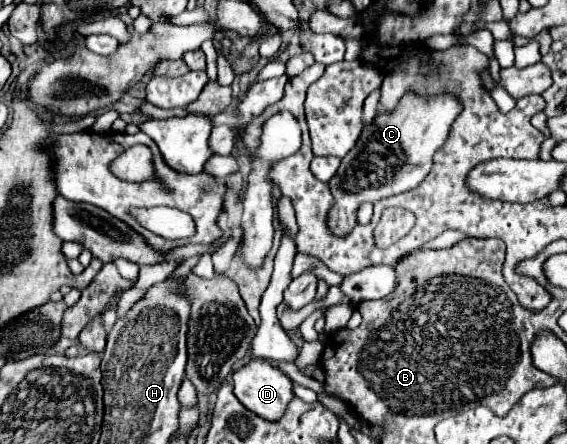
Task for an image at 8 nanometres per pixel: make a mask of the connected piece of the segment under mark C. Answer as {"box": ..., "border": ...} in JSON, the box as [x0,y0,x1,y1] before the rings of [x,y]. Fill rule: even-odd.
{"box":[327,93,461,237],"border":[[[407,93],[393,113],[379,113],[375,121],[363,129],[357,145],[341,159],[337,175],[329,181],[335,199],[327,215],[331,233],[345,237],[357,225],[357,209],[361,203],[377,203],[385,197],[415,189],[431,171],[433,155],[445,143],[451,123],[459,113],[461,103],[453,95],[423,99],[413,93]]]}

